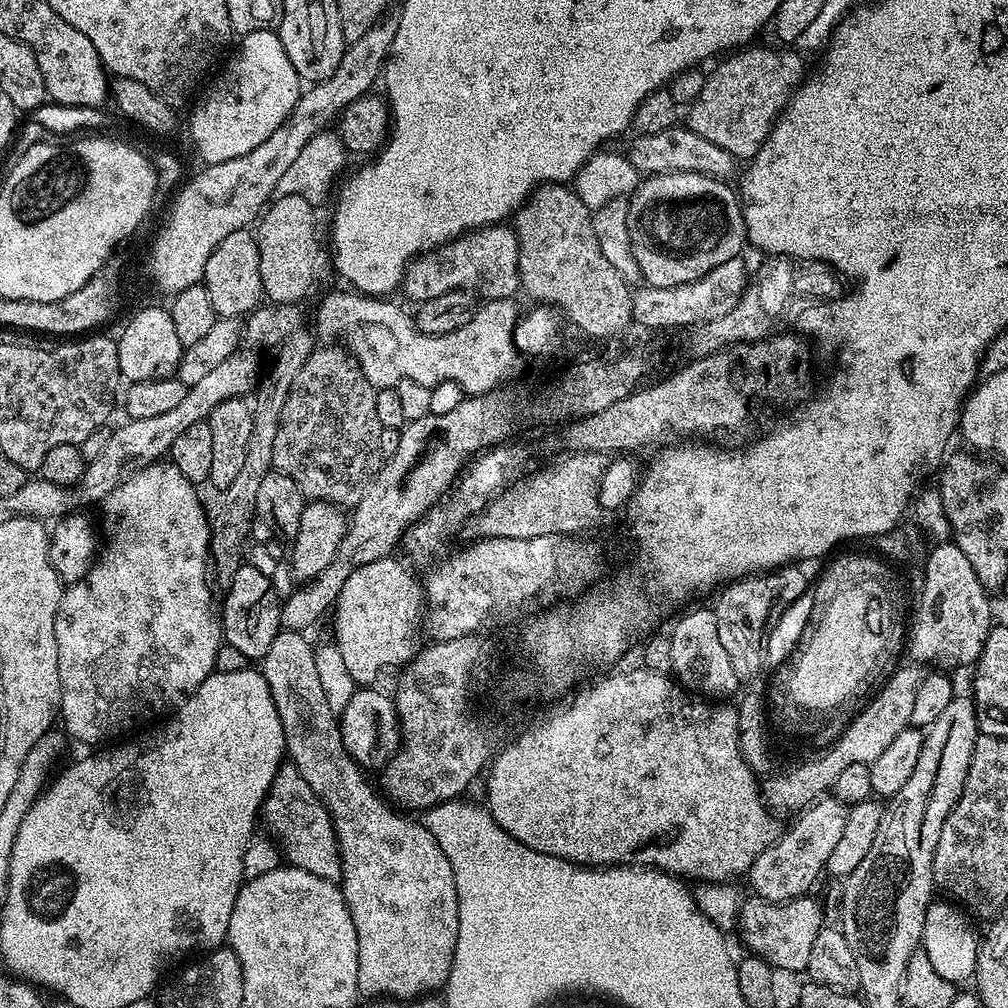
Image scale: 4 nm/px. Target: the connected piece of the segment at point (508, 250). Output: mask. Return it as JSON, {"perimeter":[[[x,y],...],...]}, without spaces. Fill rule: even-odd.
{"perimeter":[[[503,223],[464,233],[449,244],[416,257],[404,271],[402,292],[415,302],[438,298],[450,290],[472,292],[481,301],[511,300],[521,291],[518,274],[518,240],[511,227]]]}

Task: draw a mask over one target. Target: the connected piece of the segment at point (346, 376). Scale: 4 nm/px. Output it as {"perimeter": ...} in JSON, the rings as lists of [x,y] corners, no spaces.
{"perimeter":[[[314,347],[310,358],[306,358],[306,366],[298,370],[294,386],[290,386],[286,406],[282,406],[278,435],[274,438],[273,469],[294,478],[294,482],[298,482],[298,490],[302,490],[308,500],[325,500],[345,510],[355,508],[358,502],[362,502],[362,494],[366,494],[370,482],[374,482],[382,463],[381,427],[374,406],[377,391],[366,374],[356,367],[356,360],[347,348]]]}

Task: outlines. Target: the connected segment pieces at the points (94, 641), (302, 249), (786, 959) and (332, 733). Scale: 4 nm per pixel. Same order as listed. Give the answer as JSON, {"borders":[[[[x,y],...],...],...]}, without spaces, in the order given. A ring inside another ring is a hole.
{"borders":[[[[157,462],[157,463],[154,463],[154,464],[151,464],[151,465],[150,465],[150,466],[146,466],[146,467],[145,467],[145,468],[143,468],[143,470],[141,470],[141,471],[140,471],[140,472],[135,472],[135,474],[134,474],[134,475],[133,475],[133,476],[131,476],[131,477],[130,477],[130,478],[126,478],[126,482],[122,482],[122,483],[121,483],[121,484],[120,484],[120,485],[118,485],[118,487],[116,487],[116,489],[115,489],[115,490],[114,490],[114,491],[112,491],[112,493],[111,493],[111,494],[109,494],[109,495],[108,495],[108,496],[105,496],[105,497],[104,497],[104,499],[103,499],[103,501],[102,501],[102,507],[104,507],[104,520],[105,520],[105,522],[106,522],[106,523],[108,523],[108,541],[106,541],[106,542],[105,542],[105,544],[104,544],[104,541],[103,541],[103,544],[102,544],[102,547],[101,547],[101,548],[100,548],[100,549],[99,549],[99,552],[98,552],[98,555],[97,555],[97,557],[96,557],[96,559],[95,559],[95,561],[94,561],[94,563],[93,563],[93,566],[92,566],[92,569],[90,569],[90,570],[89,570],[89,571],[88,571],[88,572],[87,572],[87,574],[85,574],[85,575],[84,575],[84,577],[82,577],[82,579],[80,579],[80,580],[77,580],[77,581],[76,581],[76,583],[74,583],[74,584],[69,584],[69,585],[67,585],[67,587],[65,587],[65,589],[64,589],[64,597],[62,597],[62,599],[61,599],[61,600],[60,600],[60,605],[59,605],[59,606],[58,606],[58,614],[57,614],[57,615],[56,615],[56,621],[55,621],[55,622],[54,622],[54,638],[55,638],[55,639],[56,639],[56,641],[57,641],[57,642],[58,642],[58,678],[59,678],[59,679],[60,679],[60,711],[59,711],[59,715],[60,715],[60,716],[61,716],[61,717],[62,717],[62,724],[63,724],[63,720],[64,720],[64,725],[62,725],[62,728],[63,728],[63,731],[64,731],[64,732],[65,732],[65,733],[67,733],[67,735],[68,735],[68,736],[69,736],[69,737],[71,737],[71,739],[72,739],[72,736],[73,736],[73,738],[74,738],[74,739],[76,739],[76,740],[81,740],[81,742],[82,742],[82,743],[84,743],[84,744],[96,744],[96,745],[92,745],[92,746],[100,746],[100,745],[103,745],[103,744],[104,744],[104,743],[105,743],[105,742],[112,742],[112,741],[115,741],[115,740],[116,740],[116,739],[117,739],[117,738],[120,738],[120,737],[123,737],[123,736],[124,736],[124,735],[125,735],[125,734],[128,734],[128,733],[124,733],[124,734],[123,734],[123,732],[128,732],[128,731],[130,731],[130,730],[131,730],[131,728],[136,728],[136,727],[138,727],[138,726],[139,726],[139,724],[144,724],[144,723],[146,723],[146,722],[147,722],[147,720],[156,720],[156,719],[158,719],[158,718],[159,718],[159,716],[164,716],[164,715],[165,715],[165,716],[164,716],[164,717],[167,717],[167,716],[168,716],[168,715],[169,715],[169,714],[172,714],[172,713],[175,713],[175,711],[176,711],[176,709],[177,709],[177,708],[179,708],[179,707],[180,707],[180,705],[182,705],[182,704],[184,704],[184,703],[186,703],[186,701],[187,701],[187,700],[189,700],[189,698],[190,698],[190,697],[192,697],[192,695],[193,695],[193,694],[194,694],[194,690],[198,690],[198,686],[202,686],[202,682],[206,682],[206,678],[207,678],[207,677],[208,677],[208,676],[209,676],[209,674],[211,674],[211,673],[212,673],[212,672],[213,672],[213,671],[214,671],[214,669],[215,669],[215,667],[216,667],[216,655],[217,655],[217,654],[218,654],[218,650],[219,650],[219,649],[220,649],[220,645],[221,645],[221,643],[222,643],[222,624],[221,624],[221,621],[220,621],[220,620],[219,620],[219,619],[218,619],[218,616],[217,616],[217,613],[216,613],[216,616],[215,616],[215,614],[214,614],[214,613],[212,613],[212,592],[213,592],[213,589],[212,589],[212,588],[211,588],[211,587],[210,587],[210,557],[209,557],[209,554],[208,554],[208,530],[209,530],[209,527],[208,527],[208,514],[207,514],[207,511],[206,511],[206,508],[205,508],[205,505],[204,505],[204,504],[203,504],[203,503],[202,503],[202,504],[201,504],[201,505],[200,505],[200,496],[199,496],[199,494],[198,494],[198,493],[196,493],[196,492],[199,492],[199,491],[198,491],[198,488],[197,488],[197,485],[195,485],[195,484],[191,484],[191,483],[190,483],[190,481],[188,481],[188,479],[187,479],[187,478],[186,478],[186,474],[182,474],[182,470],[178,470],[178,466],[174,466],[174,465],[173,465],[173,464],[172,464],[172,463],[171,463],[171,462]]],[[[302,196],[273,199],[257,219],[254,235],[258,242],[259,269],[265,299],[276,306],[294,306],[306,297],[316,272],[315,207]]],[[[755,894],[749,897],[749,900],[747,897],[741,903],[738,917],[738,929],[748,947],[747,951],[753,956],[762,957],[773,969],[803,973],[810,962],[810,950],[814,950],[814,938],[818,938],[820,929],[826,924],[819,902],[812,900],[811,895],[781,904],[764,900]]],[[[281,630],[274,642],[270,642],[270,650],[266,650],[262,661],[262,671],[266,678],[266,686],[270,686],[270,698],[274,698],[274,706],[278,710],[278,718],[282,718],[282,730],[284,731],[284,750],[287,759],[306,778],[306,786],[314,790],[314,794],[326,806],[328,813],[332,815],[332,825],[338,838],[340,847],[340,878],[344,901],[350,910],[350,918],[354,918],[354,930],[358,934],[358,990],[365,997],[376,996],[375,998],[391,998],[401,1002],[411,1002],[421,996],[436,994],[448,983],[450,966],[454,958],[454,946],[458,940],[458,894],[454,886],[454,870],[450,866],[450,858],[442,854],[442,846],[438,846],[438,838],[426,830],[426,826],[419,819],[411,820],[411,815],[401,814],[395,807],[389,806],[378,795],[377,789],[368,785],[368,780],[363,776],[361,765],[353,760],[352,755],[346,750],[342,742],[340,733],[340,722],[338,713],[326,702],[326,693],[322,690],[322,682],[318,678],[318,662],[316,661],[316,648],[307,640],[304,632],[294,632],[291,630]]]]}

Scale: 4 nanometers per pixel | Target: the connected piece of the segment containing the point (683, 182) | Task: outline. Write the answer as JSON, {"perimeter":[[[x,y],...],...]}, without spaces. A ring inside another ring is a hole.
{"perimeter":[[[658,172],[648,174],[637,183],[636,191],[631,197],[631,216],[628,220],[628,227],[631,229],[633,256],[638,264],[643,283],[648,286],[682,286],[682,282],[694,282],[714,266],[722,266],[722,262],[730,262],[730,258],[740,256],[746,247],[746,233],[744,230],[744,210],[740,207],[737,193],[731,183],[717,180],[715,176],[707,176],[701,172]]]}

